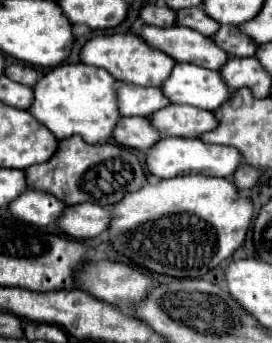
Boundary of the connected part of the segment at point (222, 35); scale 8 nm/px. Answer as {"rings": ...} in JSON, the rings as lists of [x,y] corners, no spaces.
{"rings":[[[220,26],[220,30],[212,36],[216,44],[230,56],[254,56],[256,42],[252,42],[248,36],[244,36],[236,26]]]}

